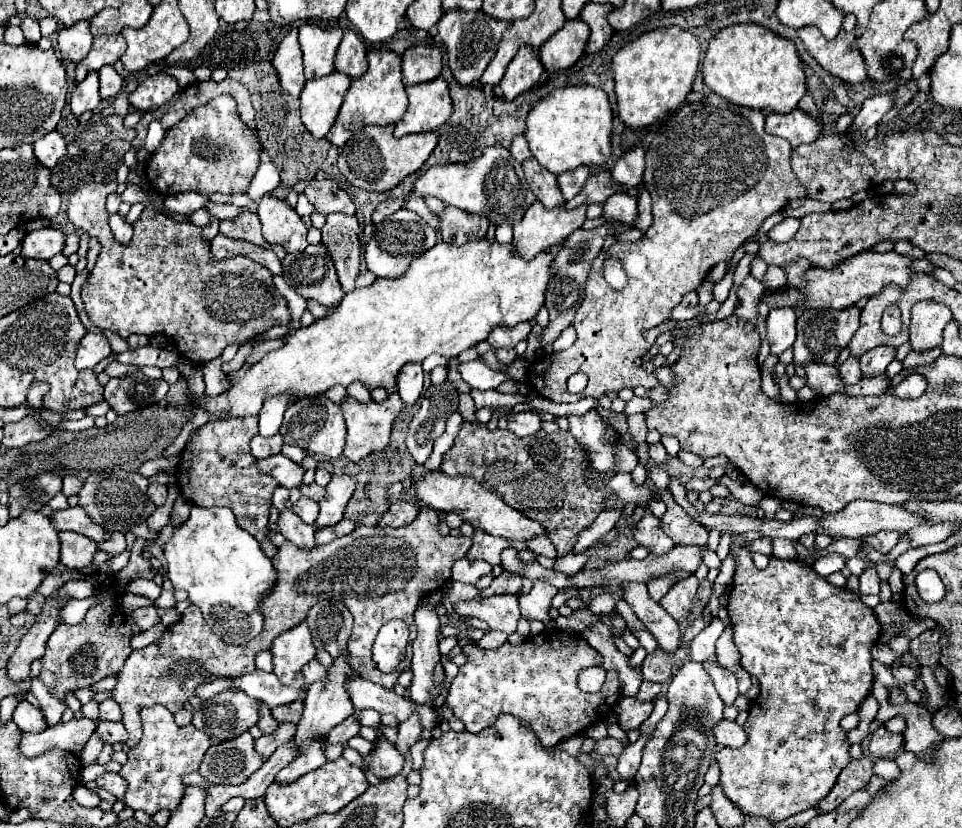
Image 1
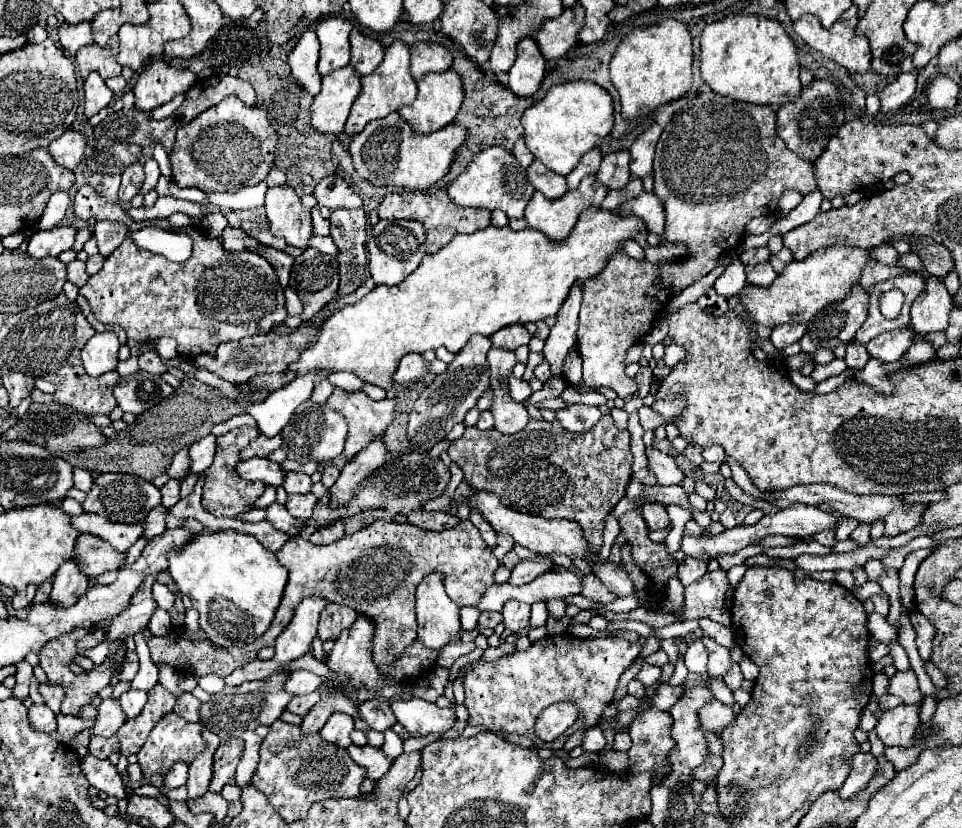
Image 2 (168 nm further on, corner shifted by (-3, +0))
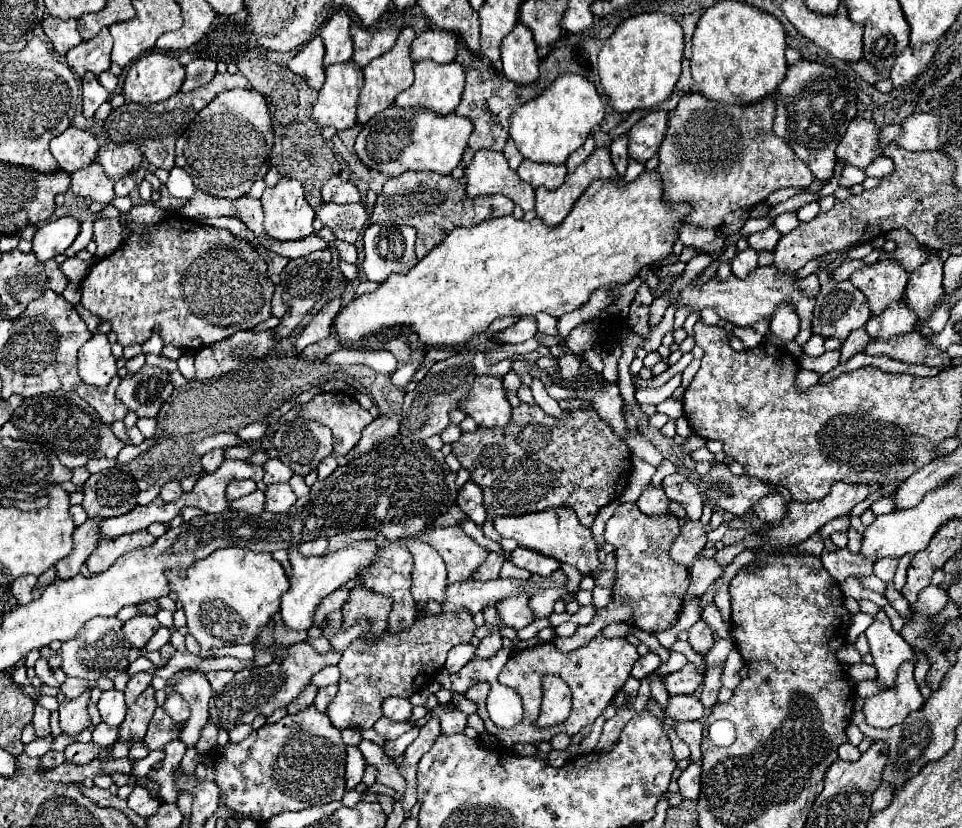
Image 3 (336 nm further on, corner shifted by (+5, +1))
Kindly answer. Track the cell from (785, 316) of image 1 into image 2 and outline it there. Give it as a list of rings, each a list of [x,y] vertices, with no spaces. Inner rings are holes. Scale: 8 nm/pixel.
[[[779,324],[773,328],[769,340],[777,350],[787,348],[789,344],[797,342],[805,332],[805,324]]]

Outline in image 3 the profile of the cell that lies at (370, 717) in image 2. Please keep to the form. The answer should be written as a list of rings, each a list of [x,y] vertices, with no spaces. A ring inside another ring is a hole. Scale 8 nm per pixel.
[[[389,697],[383,703],[383,715],[393,721],[409,721],[413,705],[409,699],[403,697]]]

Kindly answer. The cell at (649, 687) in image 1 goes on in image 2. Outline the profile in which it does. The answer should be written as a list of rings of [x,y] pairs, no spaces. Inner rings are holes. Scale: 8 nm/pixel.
[[[645,664],[645,666],[641,668],[641,672],[637,674],[637,680],[639,680],[645,688],[655,686],[655,684],[659,682],[659,678],[661,678],[661,668],[659,668],[659,666],[649,666],[649,664]]]

